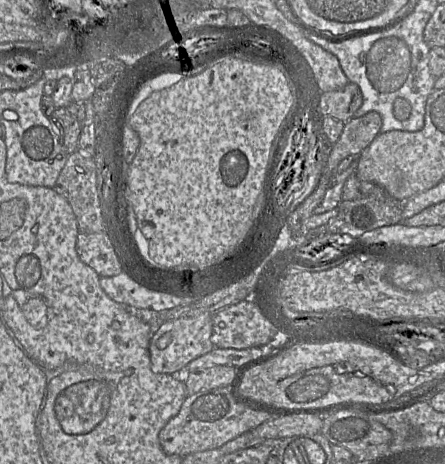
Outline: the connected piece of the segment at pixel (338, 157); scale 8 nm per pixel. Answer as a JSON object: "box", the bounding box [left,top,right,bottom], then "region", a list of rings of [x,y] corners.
{"box":[324,111,381,177],"region":[[[375,111],[345,122],[339,139],[332,146],[324,175],[332,177],[341,160],[350,155],[359,155],[380,133],[381,125],[381,116]]]}

